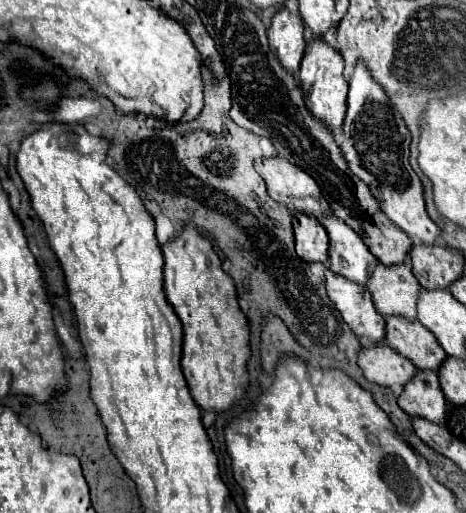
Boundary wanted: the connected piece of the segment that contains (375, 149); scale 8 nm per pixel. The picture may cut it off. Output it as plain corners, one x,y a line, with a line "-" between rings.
357,60
353,76
349,78
349,96
347,96
347,114
343,120
345,130
345,142
341,146
347,164
355,176
359,176
373,192
373,196
379,200
381,210
411,238
417,238
421,244
435,244
439,238
439,226
429,218
423,202
423,184
419,176
413,172
409,164
409,144
411,144
411,132
407,130
403,118
399,112
395,112
387,100
387,92
383,92
381,84
375,84
375,78
371,72
367,72
367,66
363,60

